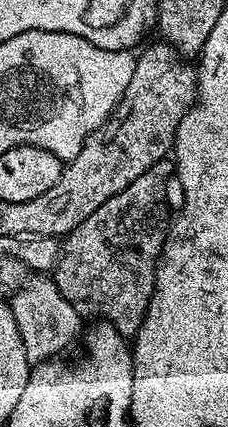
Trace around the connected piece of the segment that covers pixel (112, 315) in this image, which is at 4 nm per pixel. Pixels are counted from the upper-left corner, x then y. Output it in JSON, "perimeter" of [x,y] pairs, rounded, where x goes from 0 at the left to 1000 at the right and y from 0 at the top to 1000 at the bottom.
{"perimeter":[[[741,370],[671,379],[539,450],[487,459],[469,478],[434,478],[364,525],[281,550],[268,595],[224,635],[259,684],[360,747],[456,749],[553,796],[610,778],[671,691],[689,614],[750,518],[724,443],[763,407],[768,389]]]}

